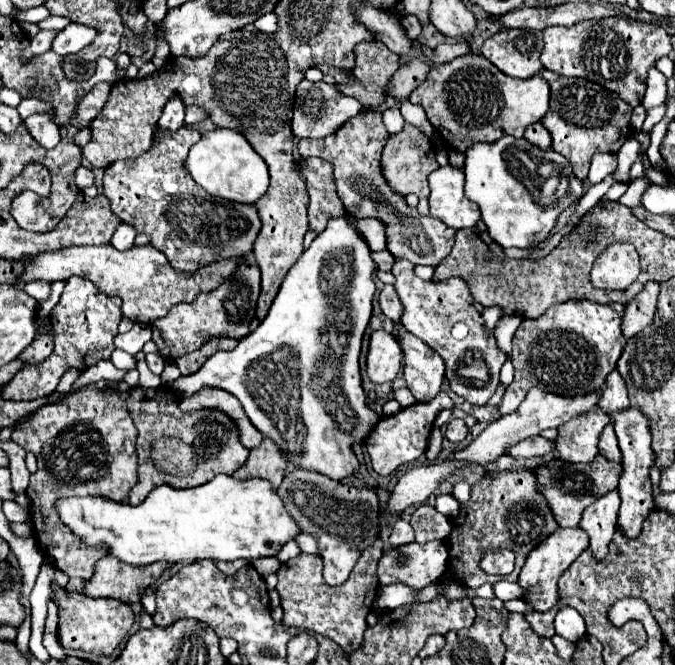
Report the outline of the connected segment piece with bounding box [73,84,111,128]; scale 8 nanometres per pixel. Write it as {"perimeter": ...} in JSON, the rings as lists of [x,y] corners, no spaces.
{"perimeter":[[[95,84],[93,90],[81,98],[81,104],[77,108],[77,120],[73,122],[75,128],[85,128],[91,124],[91,120],[101,112],[101,108],[107,102],[107,96],[111,92],[109,84]]]}

